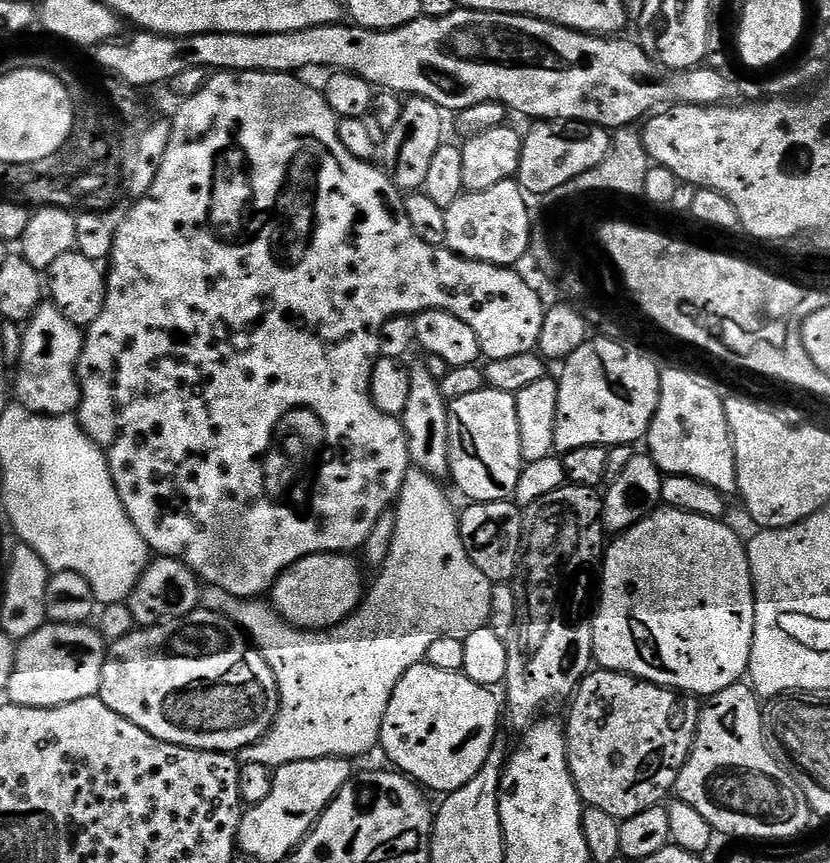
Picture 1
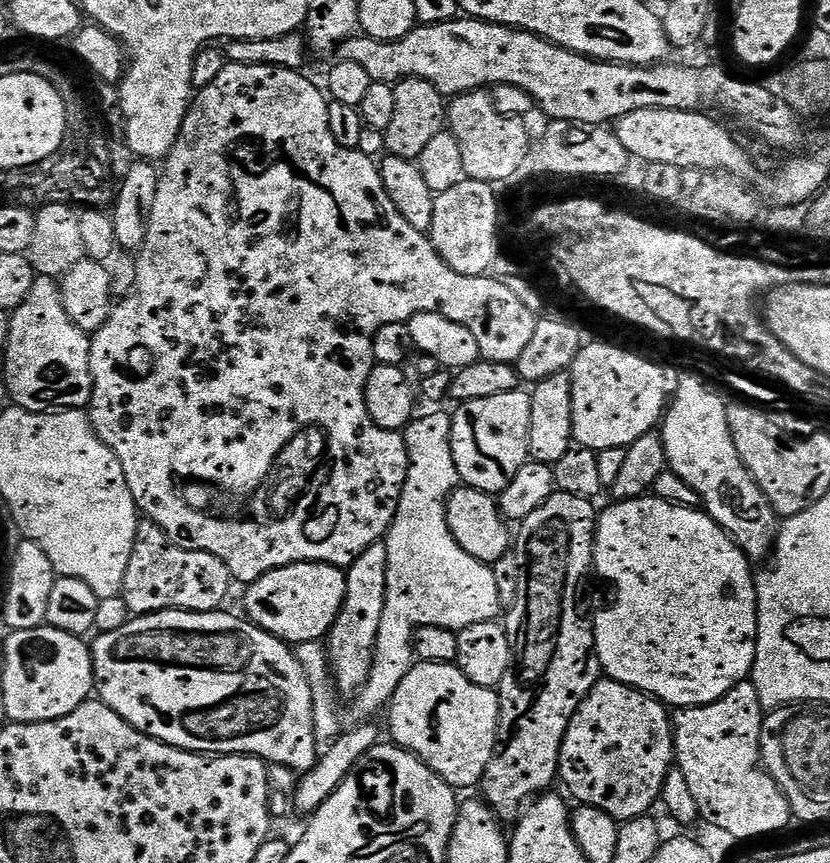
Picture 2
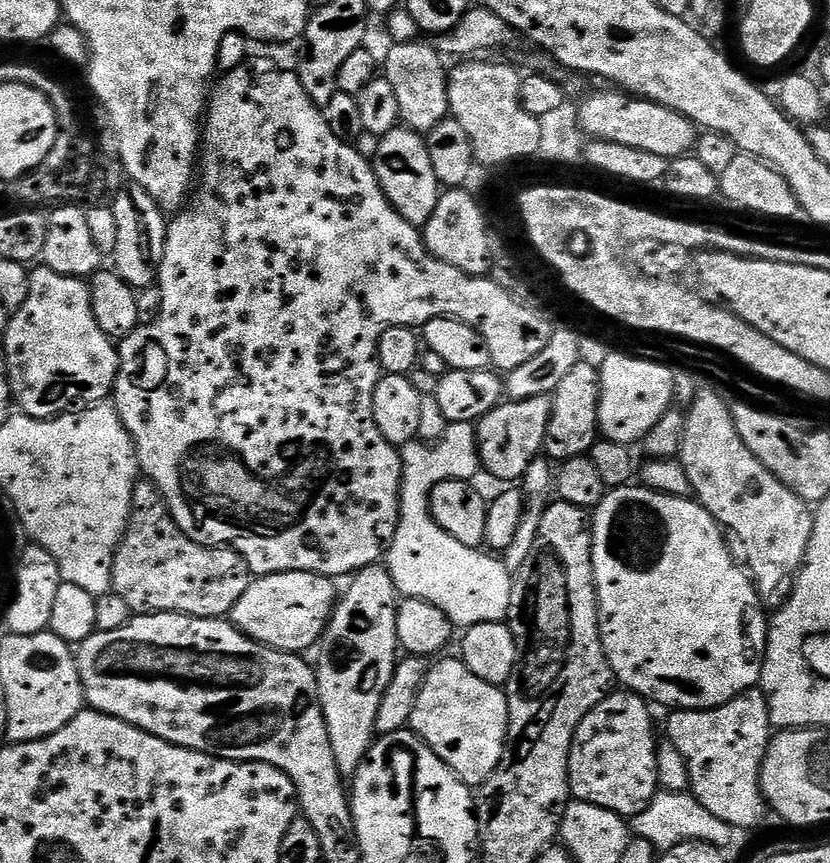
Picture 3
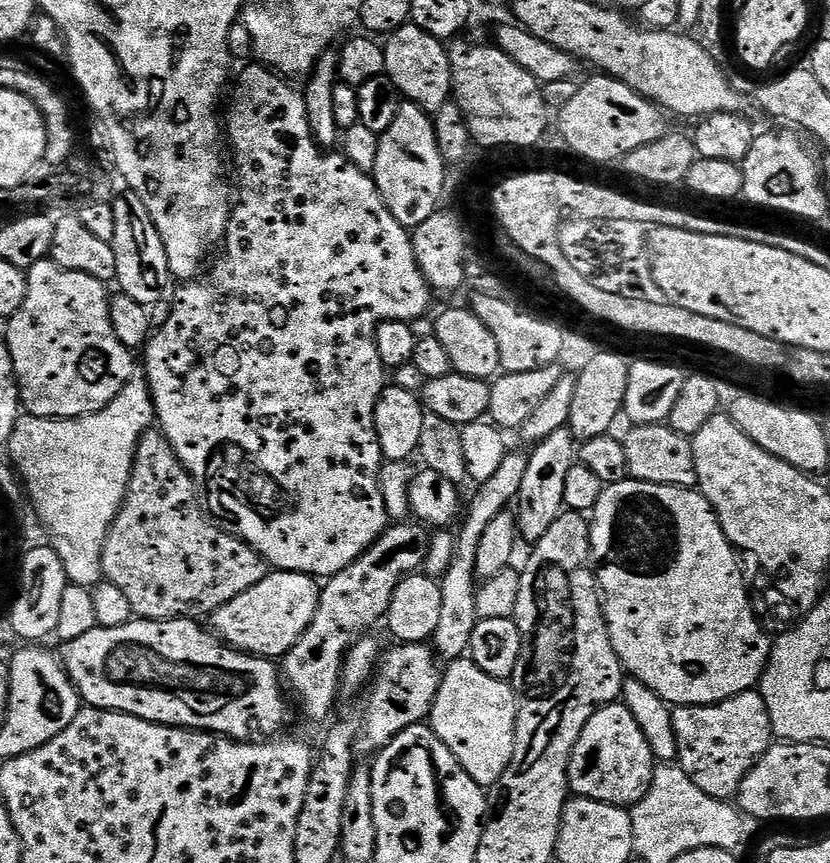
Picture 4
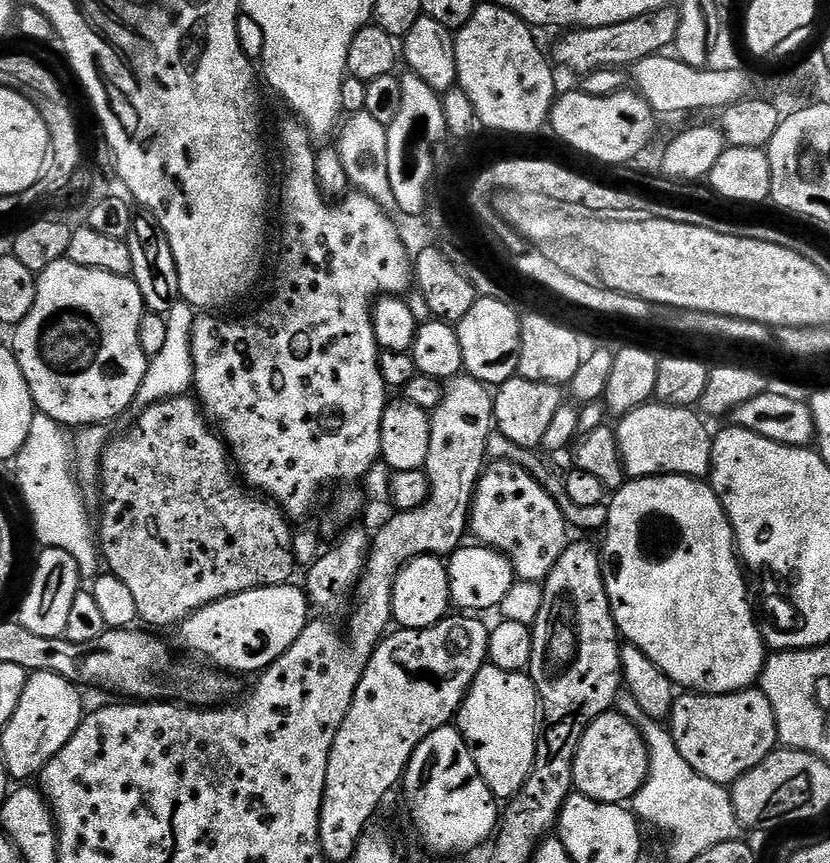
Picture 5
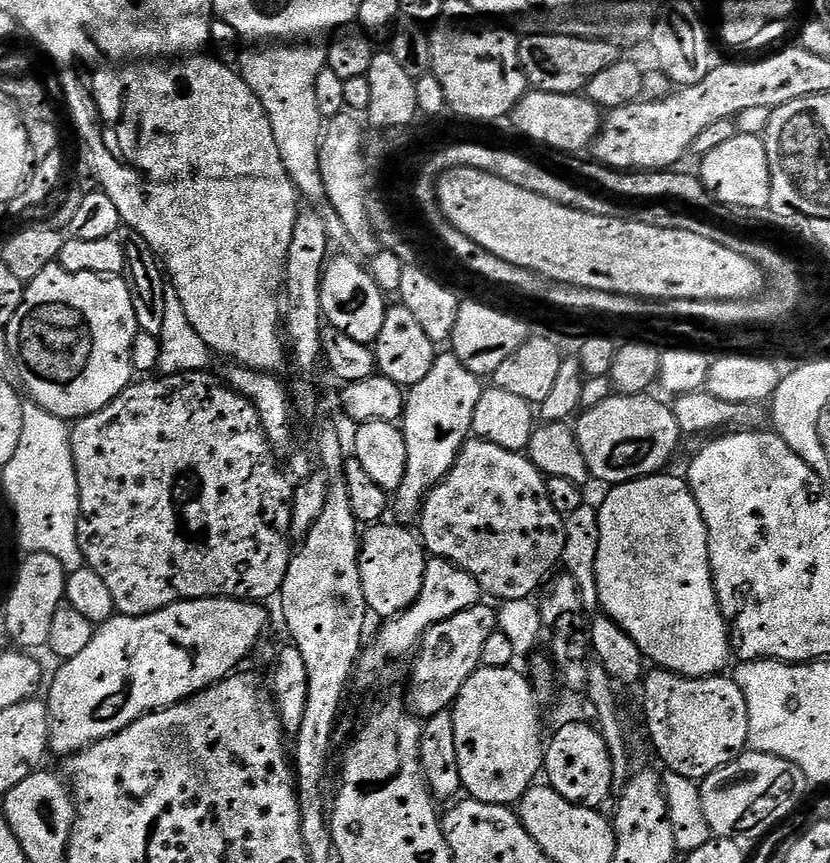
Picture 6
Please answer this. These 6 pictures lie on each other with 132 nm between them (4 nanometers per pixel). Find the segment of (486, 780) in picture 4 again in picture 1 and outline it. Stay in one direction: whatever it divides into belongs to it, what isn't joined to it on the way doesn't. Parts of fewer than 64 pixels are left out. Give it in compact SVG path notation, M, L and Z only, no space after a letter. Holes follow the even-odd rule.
M427 662L416 664L394 686L394 694L390 694L390 706L386 706L386 718L382 718L382 734L379 747L384 748L393 769L412 777L417 784L429 793L447 794L466 786L470 778L482 770L486 758L492 749L495 734L502 724L502 704L496 701L497 693L490 688L483 688L463 672L447 672L438 670Z

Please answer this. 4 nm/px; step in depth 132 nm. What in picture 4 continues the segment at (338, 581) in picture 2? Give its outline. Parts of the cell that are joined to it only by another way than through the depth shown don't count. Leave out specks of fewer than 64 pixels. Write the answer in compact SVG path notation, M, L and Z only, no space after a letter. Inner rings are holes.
M269 571L262 582L250 586L250 590L238 594L238 598L226 602L226 606L212 613L211 627L223 643L237 652L265 658L283 658L310 626L318 610L321 589L313 577L301 572Z

